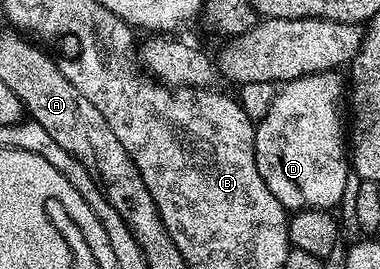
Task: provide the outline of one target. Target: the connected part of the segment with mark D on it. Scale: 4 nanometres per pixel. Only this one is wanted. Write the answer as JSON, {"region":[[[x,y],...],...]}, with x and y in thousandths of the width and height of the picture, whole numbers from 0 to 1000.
{"region":[[[892,260],[850,264],[824,279],[797,279],[745,312],[711,390],[711,420],[671,461],[674,610],[700,703],[721,717],[750,784],[863,784],[905,725],[921,665],[921,576],[911,558],[911,457],[895,446],[892,368],[911,353],[911,309],[895,297]]]}

